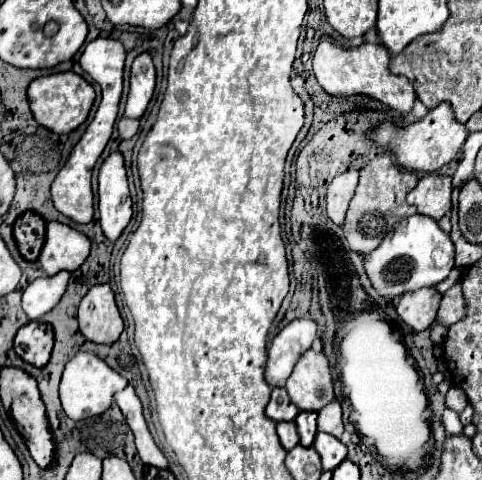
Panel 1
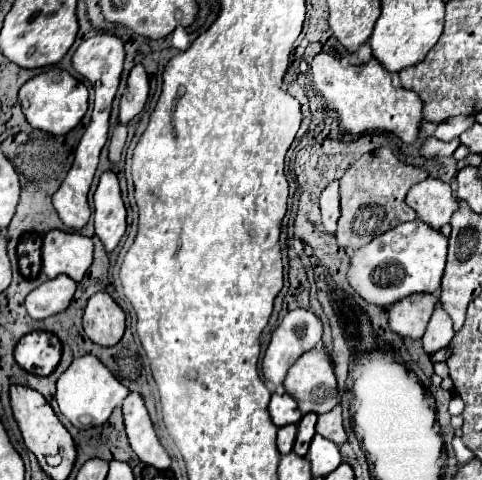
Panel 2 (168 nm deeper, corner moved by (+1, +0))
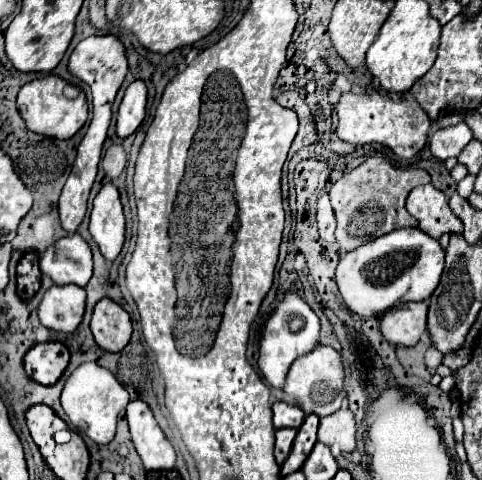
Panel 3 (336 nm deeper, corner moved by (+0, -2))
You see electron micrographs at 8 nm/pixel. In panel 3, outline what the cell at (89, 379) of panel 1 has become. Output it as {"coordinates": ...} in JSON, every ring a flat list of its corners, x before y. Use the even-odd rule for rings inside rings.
{"coordinates":[[85,362,75,368,61,392,61,406,69,416,71,428,87,434,97,444,109,444,113,440,117,416,127,406,127,402,129,392,125,390,125,386,113,376,113,372,95,362]]}

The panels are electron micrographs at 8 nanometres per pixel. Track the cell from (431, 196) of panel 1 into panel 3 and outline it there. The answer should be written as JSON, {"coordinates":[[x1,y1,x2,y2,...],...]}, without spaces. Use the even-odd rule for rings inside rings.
{"coordinates":[[433,184,413,188,407,196,407,210,419,220,419,228,433,238,463,232,463,222,449,208,445,192,437,190]]}

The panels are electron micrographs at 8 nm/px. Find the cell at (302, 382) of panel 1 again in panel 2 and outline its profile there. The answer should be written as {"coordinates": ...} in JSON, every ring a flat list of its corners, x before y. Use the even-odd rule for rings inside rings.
{"coordinates":[[312,348,312,350,304,352,288,370,284,388,298,402,298,408,302,410,302,414,308,414,308,412,324,414,324,412,332,410,338,404,338,388,336,388,332,360,330,360,330,354,326,352,326,348]]}

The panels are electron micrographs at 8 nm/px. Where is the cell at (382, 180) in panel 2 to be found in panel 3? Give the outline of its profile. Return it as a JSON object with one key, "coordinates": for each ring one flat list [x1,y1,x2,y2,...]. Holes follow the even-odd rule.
{"coordinates":[[381,156,365,158,357,168,353,168,343,178,339,178,329,190,331,204,337,218,335,238,339,248,345,252,351,252,357,246,365,244,367,240,383,236,395,228,417,226,417,220,405,208,405,198,415,186,429,184,429,182,431,182,431,176,421,168,405,170,405,168,395,168,389,160]]}

